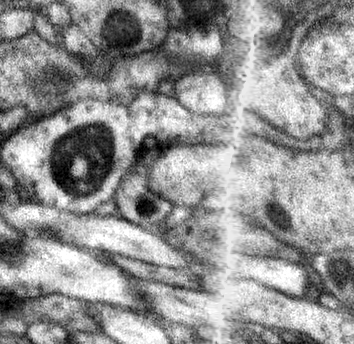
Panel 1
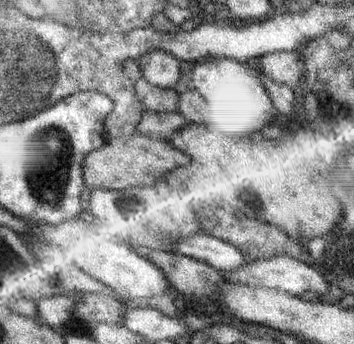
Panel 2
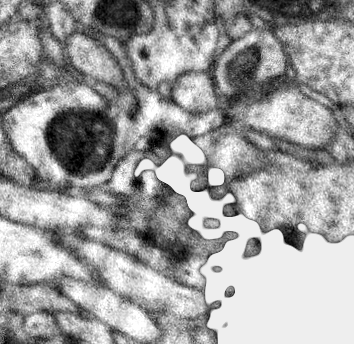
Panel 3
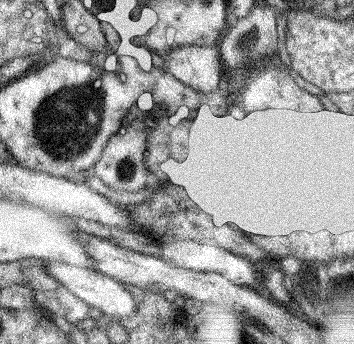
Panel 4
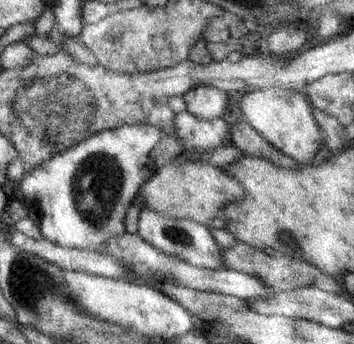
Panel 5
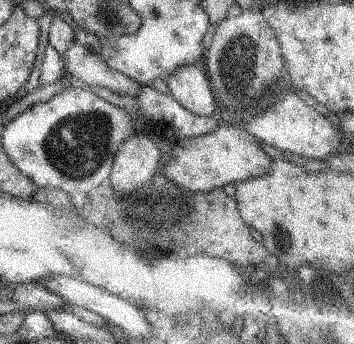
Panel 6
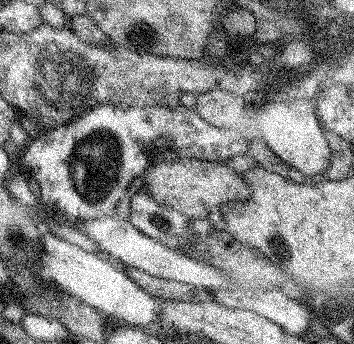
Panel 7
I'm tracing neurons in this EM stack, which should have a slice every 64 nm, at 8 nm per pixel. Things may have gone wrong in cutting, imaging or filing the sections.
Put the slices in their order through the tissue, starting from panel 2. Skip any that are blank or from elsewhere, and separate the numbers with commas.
2, 5, 7, 1, 4, 3, 6

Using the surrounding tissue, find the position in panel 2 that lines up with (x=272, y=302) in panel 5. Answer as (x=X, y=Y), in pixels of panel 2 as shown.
(x=233, y=267)

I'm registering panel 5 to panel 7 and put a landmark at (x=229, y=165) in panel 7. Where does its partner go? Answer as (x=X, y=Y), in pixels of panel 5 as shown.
(x=226, y=160)

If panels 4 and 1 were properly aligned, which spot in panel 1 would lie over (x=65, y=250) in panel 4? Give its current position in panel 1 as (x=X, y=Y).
(x=89, y=284)

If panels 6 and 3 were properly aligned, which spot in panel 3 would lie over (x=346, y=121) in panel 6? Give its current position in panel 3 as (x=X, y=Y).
(x=351, y=115)

